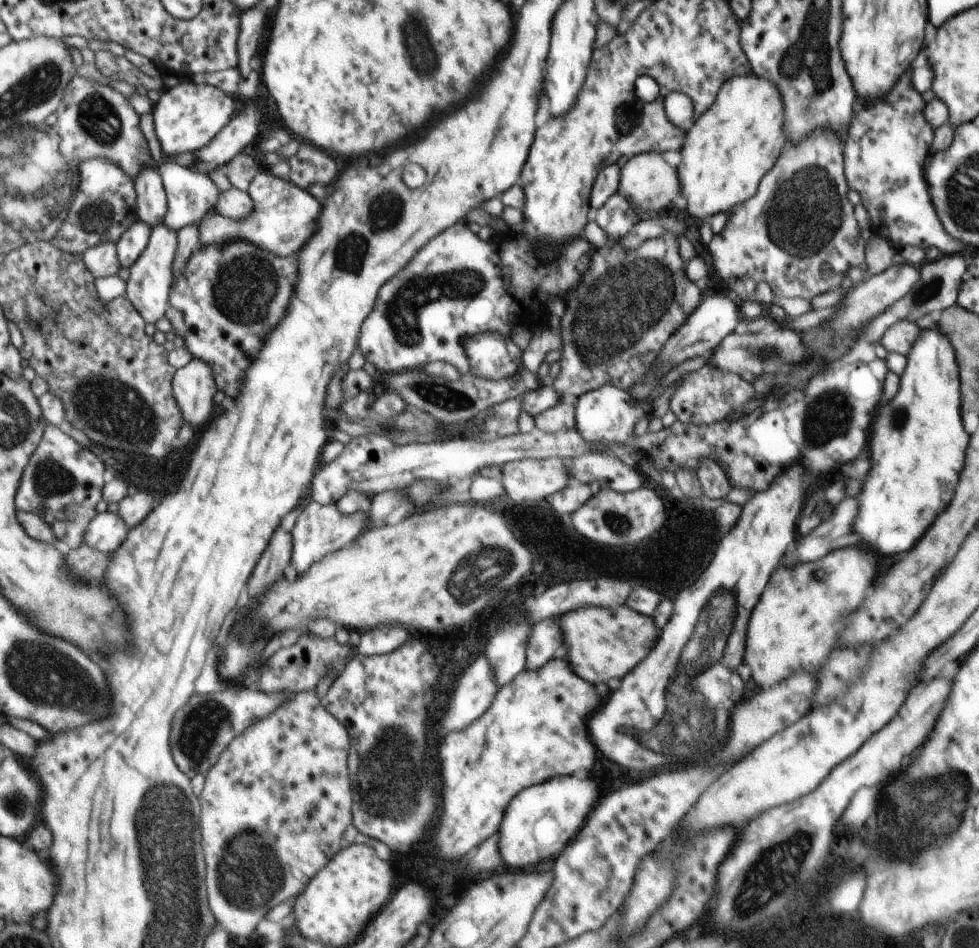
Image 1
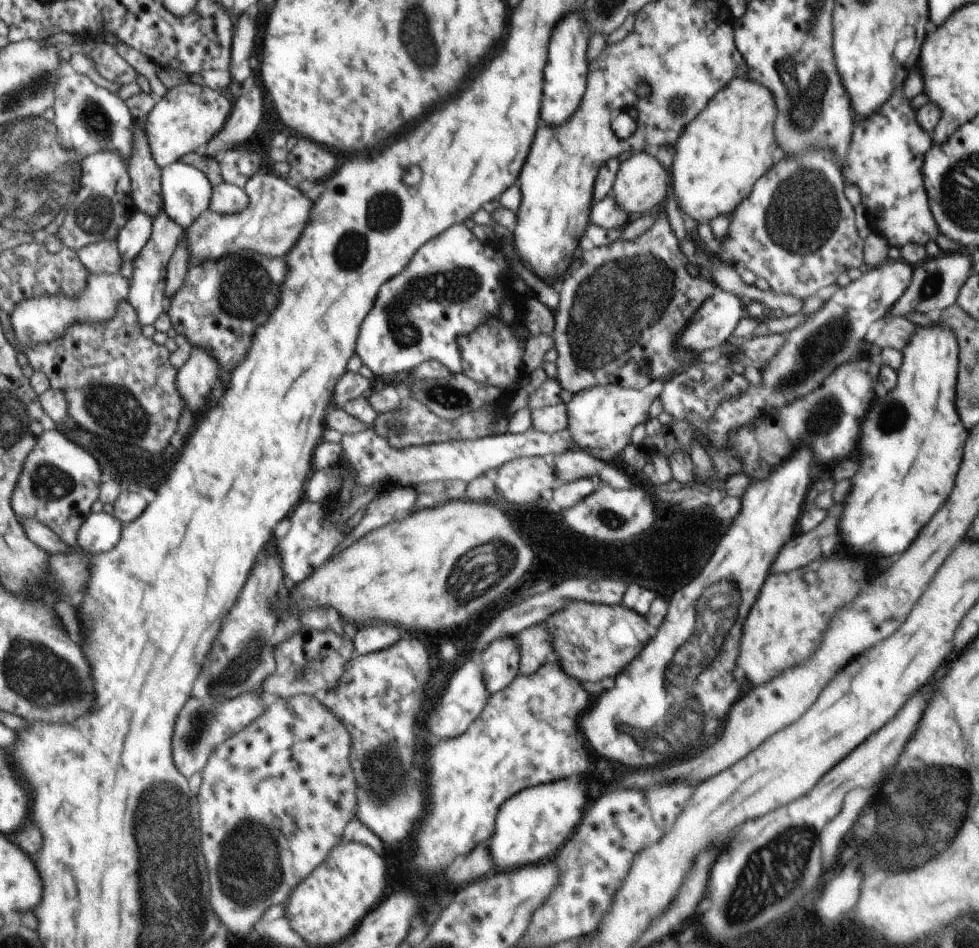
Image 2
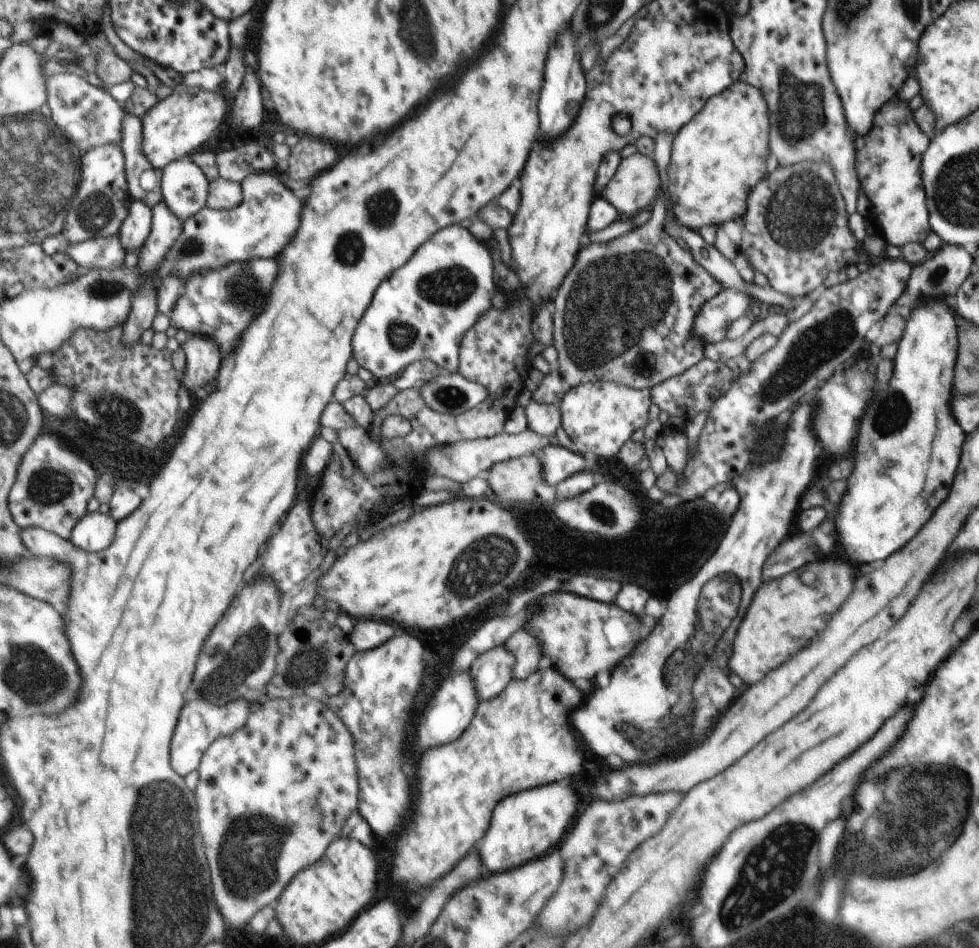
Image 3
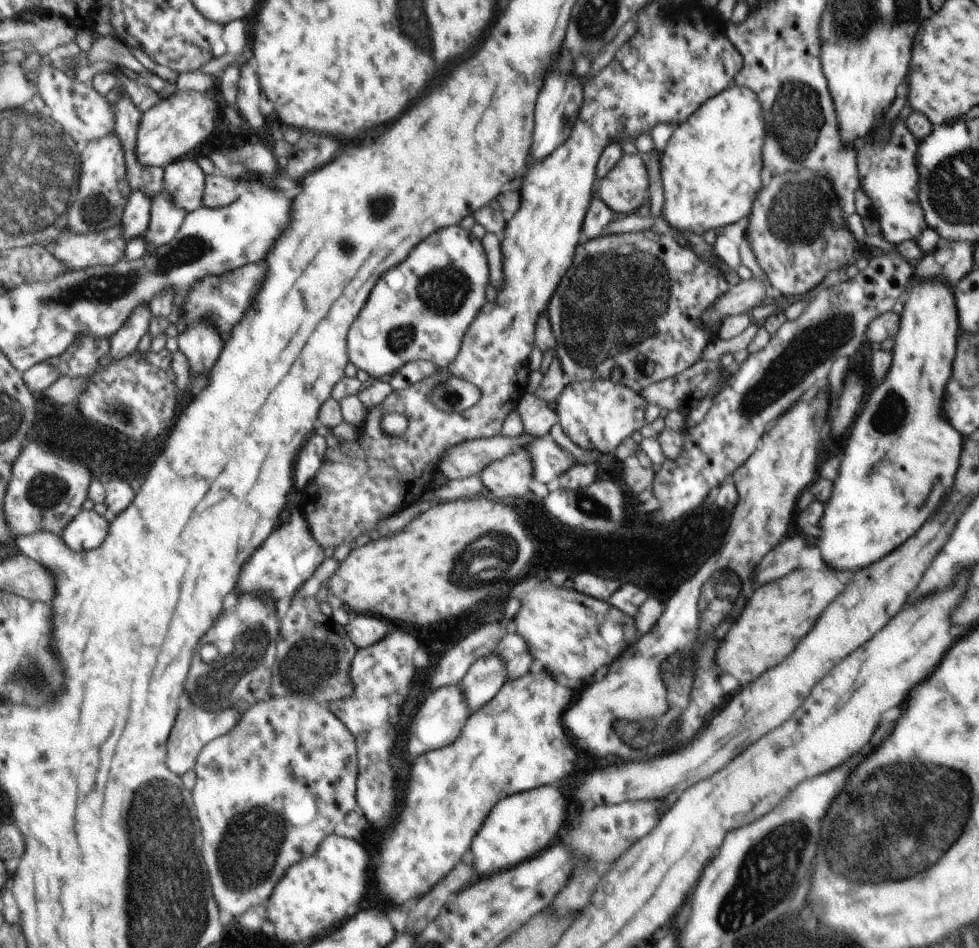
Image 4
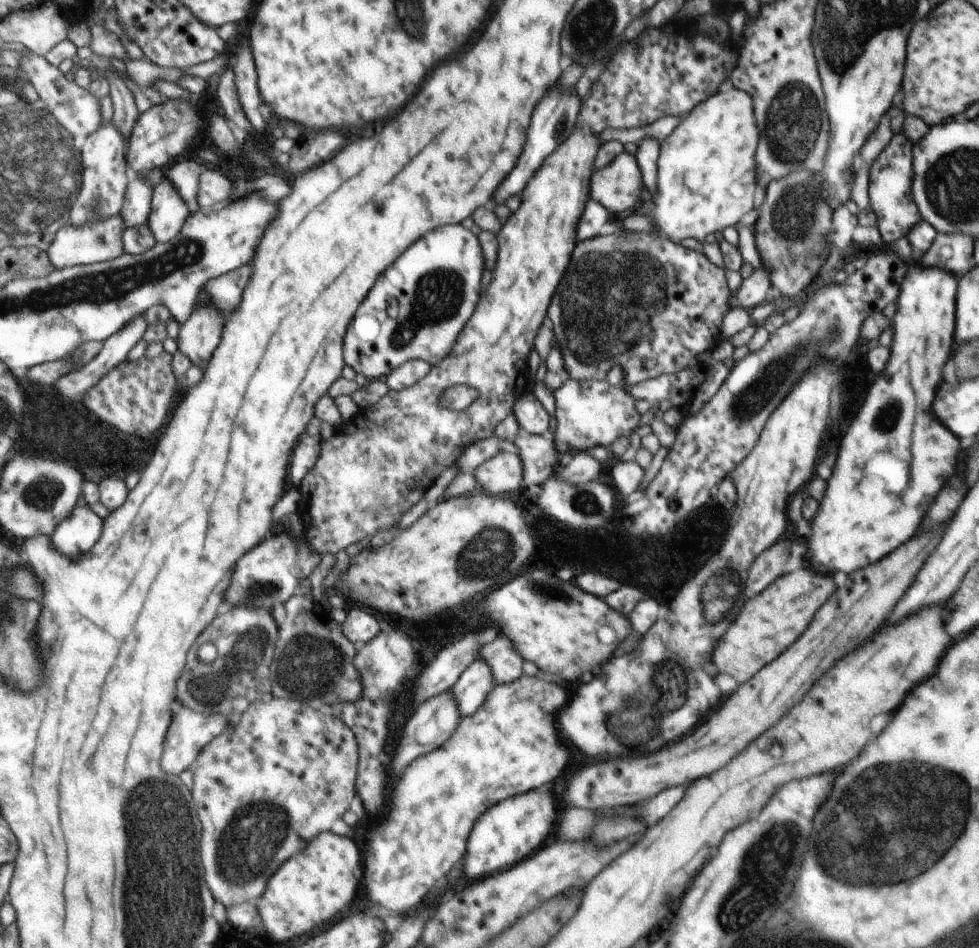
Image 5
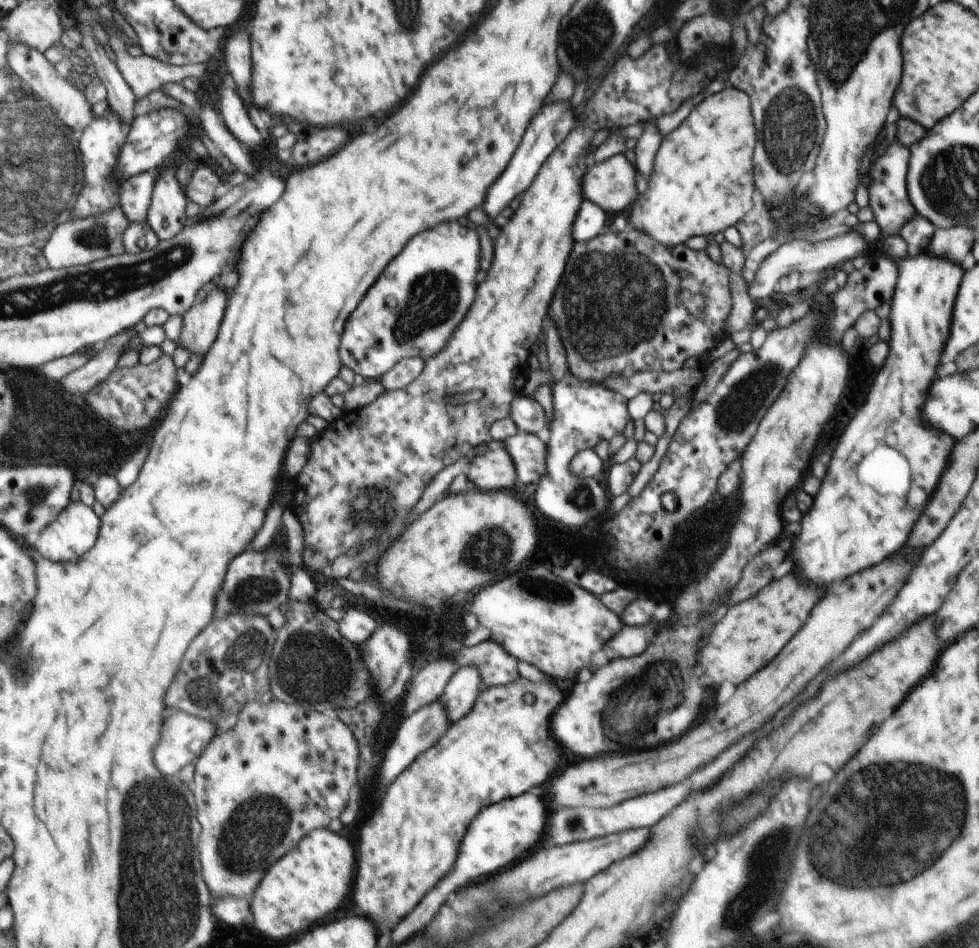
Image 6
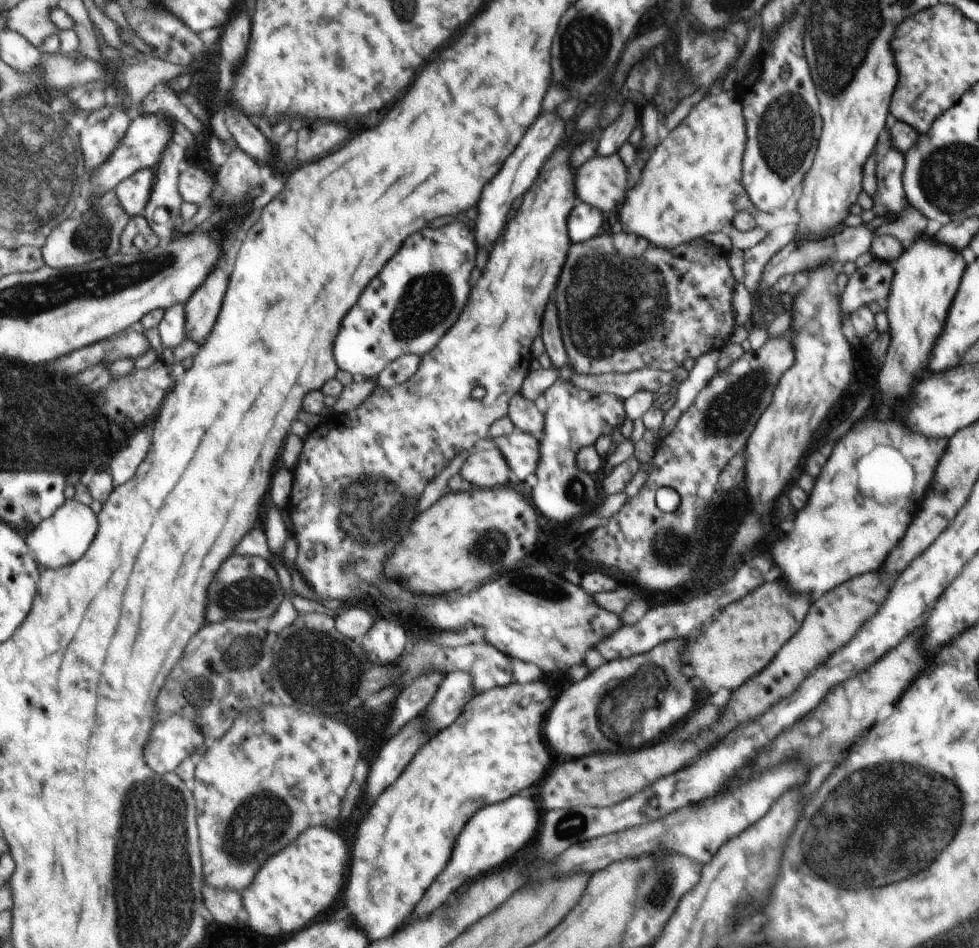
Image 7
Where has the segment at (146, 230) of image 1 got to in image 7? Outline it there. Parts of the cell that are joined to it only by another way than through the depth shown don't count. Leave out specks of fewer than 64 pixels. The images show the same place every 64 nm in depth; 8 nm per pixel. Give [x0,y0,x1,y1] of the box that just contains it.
[115,168,155,218]

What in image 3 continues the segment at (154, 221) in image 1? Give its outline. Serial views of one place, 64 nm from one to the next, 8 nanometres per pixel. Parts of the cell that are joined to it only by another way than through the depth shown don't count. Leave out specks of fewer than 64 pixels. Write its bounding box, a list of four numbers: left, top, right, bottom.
[121,113,163,208]

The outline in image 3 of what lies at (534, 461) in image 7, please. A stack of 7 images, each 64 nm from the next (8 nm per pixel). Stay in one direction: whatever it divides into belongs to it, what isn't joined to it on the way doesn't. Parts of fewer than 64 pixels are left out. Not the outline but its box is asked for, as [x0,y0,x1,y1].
[537,435,585,485]

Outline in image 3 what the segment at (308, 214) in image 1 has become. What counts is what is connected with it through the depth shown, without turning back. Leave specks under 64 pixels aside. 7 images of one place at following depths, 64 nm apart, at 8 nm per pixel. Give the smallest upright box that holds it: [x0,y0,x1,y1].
[157,173,301,287]

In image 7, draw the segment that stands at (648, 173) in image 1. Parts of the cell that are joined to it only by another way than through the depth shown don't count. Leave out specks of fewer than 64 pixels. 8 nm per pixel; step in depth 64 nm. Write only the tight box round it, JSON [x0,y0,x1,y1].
[575,154,627,212]

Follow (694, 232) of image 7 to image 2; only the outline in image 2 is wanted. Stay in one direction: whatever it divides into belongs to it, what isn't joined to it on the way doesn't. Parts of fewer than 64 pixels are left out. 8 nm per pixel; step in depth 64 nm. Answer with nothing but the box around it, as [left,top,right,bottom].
[670,77,778,223]

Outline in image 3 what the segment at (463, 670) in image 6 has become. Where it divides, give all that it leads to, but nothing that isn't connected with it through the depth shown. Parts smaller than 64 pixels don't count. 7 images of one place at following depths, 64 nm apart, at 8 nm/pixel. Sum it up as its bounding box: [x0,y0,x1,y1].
[469,644,514,703]

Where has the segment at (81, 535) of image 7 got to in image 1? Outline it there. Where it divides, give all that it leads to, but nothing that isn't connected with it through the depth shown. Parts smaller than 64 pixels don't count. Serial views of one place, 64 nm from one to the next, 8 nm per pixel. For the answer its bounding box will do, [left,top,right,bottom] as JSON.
[86,511,129,554]

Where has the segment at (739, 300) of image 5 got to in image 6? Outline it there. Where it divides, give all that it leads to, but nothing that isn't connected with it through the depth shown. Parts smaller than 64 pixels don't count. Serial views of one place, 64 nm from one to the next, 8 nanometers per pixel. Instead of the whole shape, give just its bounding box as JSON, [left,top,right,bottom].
[745,230,866,305]

